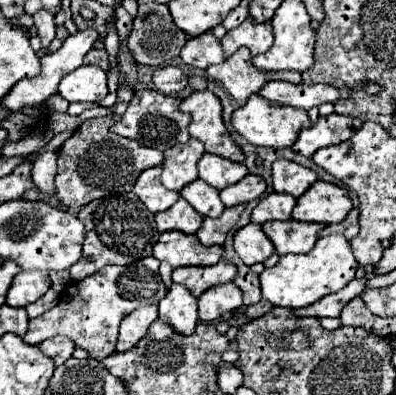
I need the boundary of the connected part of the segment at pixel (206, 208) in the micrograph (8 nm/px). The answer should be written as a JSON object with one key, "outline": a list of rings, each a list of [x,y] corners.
{"outline":[[[195,180],[191,184],[187,184],[181,190],[181,196],[201,214],[201,216],[209,216],[209,218],[217,218],[221,216],[221,212],[225,210],[221,198],[219,198],[219,190],[209,186],[203,180]]]}

